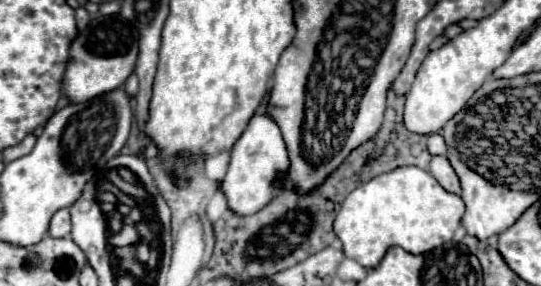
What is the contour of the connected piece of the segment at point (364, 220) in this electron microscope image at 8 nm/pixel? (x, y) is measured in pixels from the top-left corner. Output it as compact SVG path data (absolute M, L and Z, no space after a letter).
M401 166L357 186L345 198L333 230L341 238L347 258L365 268L375 268L391 246L401 246L411 254L443 246L459 228L463 212L461 196L449 194L429 172L417 166Z

